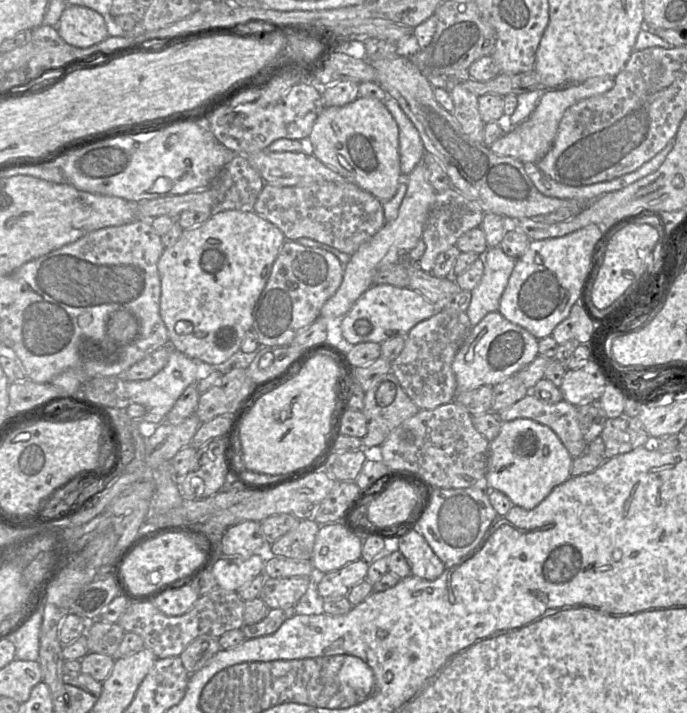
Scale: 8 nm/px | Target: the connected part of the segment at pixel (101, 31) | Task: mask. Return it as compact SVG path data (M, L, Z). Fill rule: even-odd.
M69 4L63 11L56 29L66 43L78 48L88 48L109 36L102 15L80 5Z

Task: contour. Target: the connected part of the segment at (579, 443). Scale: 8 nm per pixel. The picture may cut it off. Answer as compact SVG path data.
M529 393L513 405L496 413L501 422L528 418L551 428L572 458L588 449L578 421L578 407L565 401L549 404Z

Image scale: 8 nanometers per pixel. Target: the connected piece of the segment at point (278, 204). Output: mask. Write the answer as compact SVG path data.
M351 182L302 187L281 187L265 183L253 211L278 227L286 240L306 237L332 246L350 256L386 223L383 203Z

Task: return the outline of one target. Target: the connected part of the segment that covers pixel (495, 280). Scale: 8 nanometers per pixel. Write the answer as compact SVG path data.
M500 246L488 248L488 250L483 255L480 255L480 257L483 258L484 273L479 284L471 291L471 302L466 310L466 314L473 327L488 313L498 311L500 299L517 261L517 259L506 255Z

